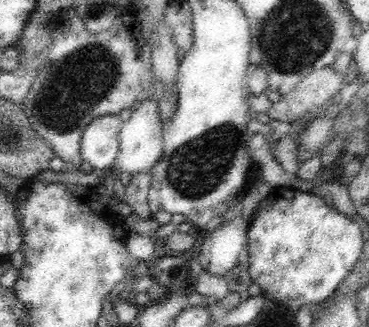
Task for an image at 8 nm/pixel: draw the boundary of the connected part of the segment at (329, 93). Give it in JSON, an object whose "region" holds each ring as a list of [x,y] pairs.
{"region":[[[332,65],[313,70],[305,74],[288,94],[272,103],[267,115],[280,122],[313,115],[318,111],[318,106],[336,101],[345,83],[344,74],[338,73]]]}

